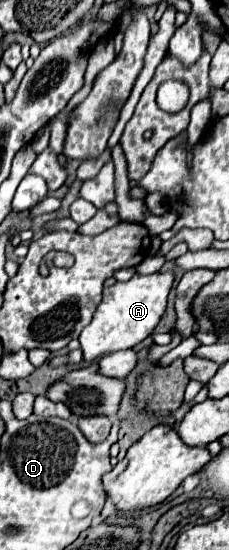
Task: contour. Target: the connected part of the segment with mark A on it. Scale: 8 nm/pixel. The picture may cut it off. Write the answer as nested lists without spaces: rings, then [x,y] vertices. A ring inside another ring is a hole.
[[[154,272],[148,276],[134,274],[128,282],[116,282],[114,286],[104,288],[104,298],[98,304],[92,322],[80,334],[80,350],[84,354],[84,362],[92,364],[106,354],[132,348],[150,336],[160,322],[160,316],[166,312],[166,298],[172,282],[172,272]]]

